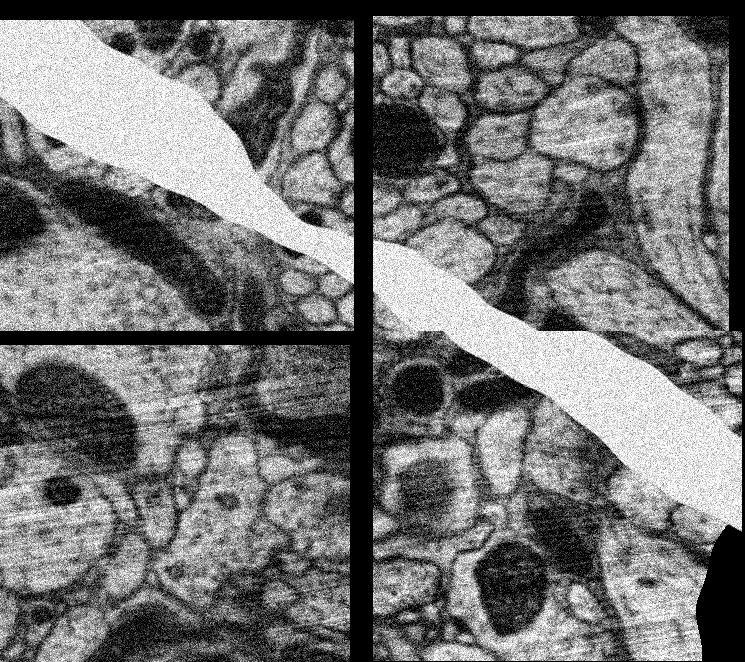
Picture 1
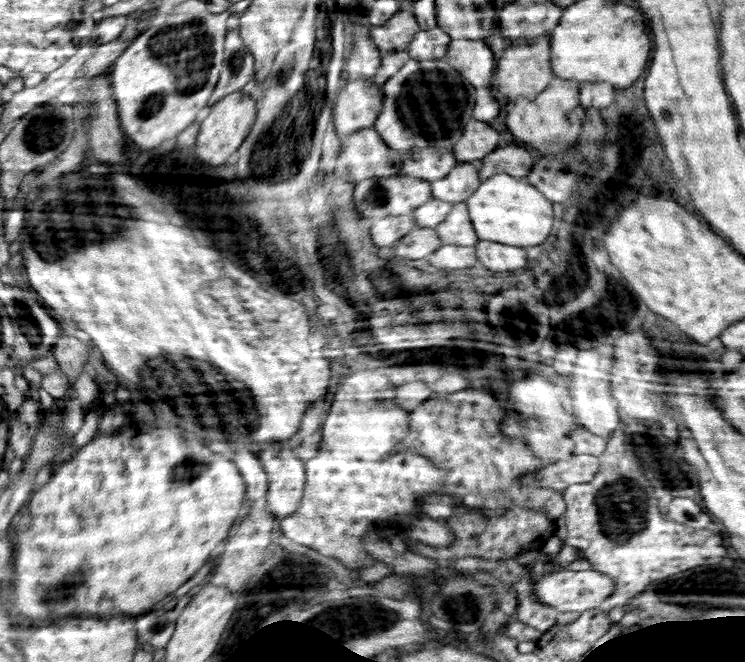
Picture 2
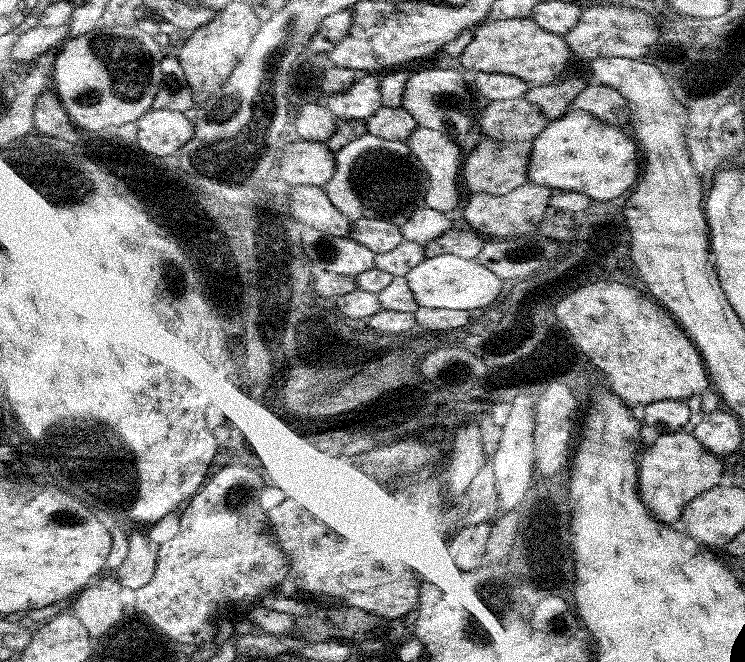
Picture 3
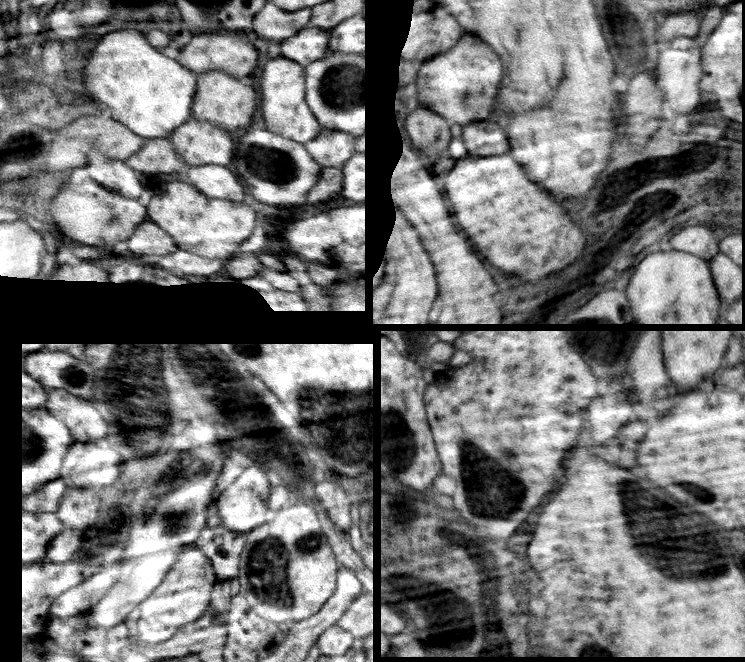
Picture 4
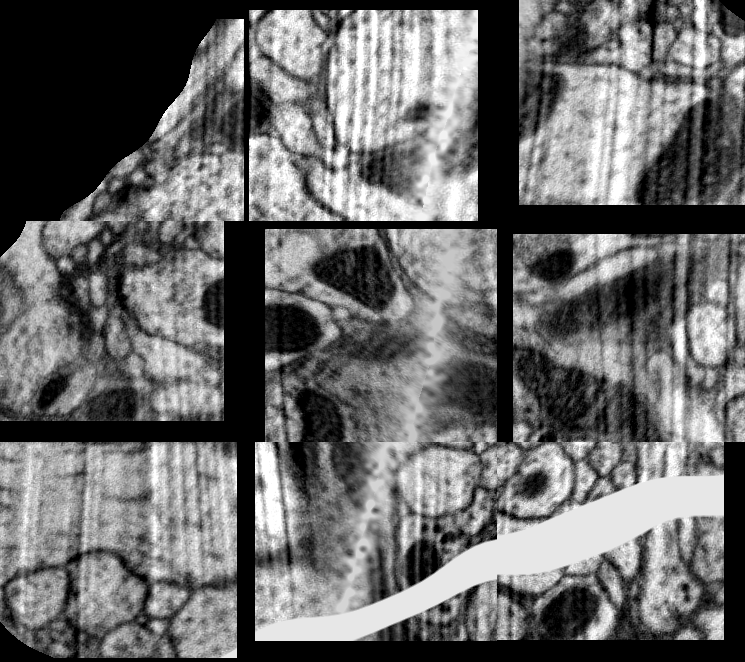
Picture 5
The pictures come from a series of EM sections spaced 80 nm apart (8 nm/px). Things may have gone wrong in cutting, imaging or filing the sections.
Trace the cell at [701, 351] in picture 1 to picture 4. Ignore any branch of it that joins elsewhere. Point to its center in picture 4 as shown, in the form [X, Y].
[480, 139]

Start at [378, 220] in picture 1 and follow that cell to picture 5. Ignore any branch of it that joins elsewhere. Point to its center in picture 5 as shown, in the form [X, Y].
[494, 460]

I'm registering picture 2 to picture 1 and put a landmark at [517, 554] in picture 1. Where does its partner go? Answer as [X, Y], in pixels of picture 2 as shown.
[626, 480]

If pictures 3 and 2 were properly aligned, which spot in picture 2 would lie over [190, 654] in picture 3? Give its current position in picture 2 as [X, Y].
[358, 580]

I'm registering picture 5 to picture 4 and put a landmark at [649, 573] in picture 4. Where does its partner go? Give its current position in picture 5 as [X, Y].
[468, 184]

